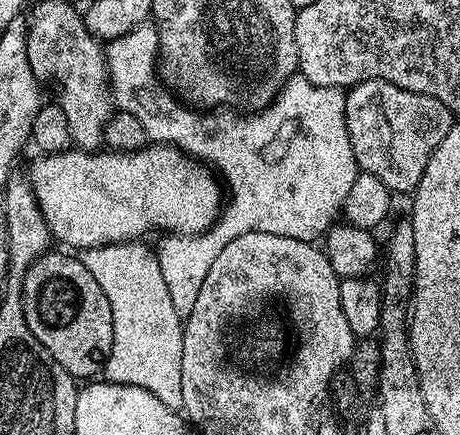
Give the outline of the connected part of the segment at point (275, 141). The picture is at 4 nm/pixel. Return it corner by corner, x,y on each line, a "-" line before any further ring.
152,20
108,42
104,50
114,106
122,113
133,113
135,119
143,123
145,137
150,142
173,145
212,167
227,190
221,216
206,233
170,233
162,236
162,241
155,245
159,271
163,271
171,303
182,319
191,315
191,307
195,307
195,299
199,299
199,287
203,287
203,279
207,279
211,263
215,263
219,251
223,251
231,239
251,231
267,231
267,235
287,235
287,239
316,242
333,228
347,199
347,191
351,191
351,183
355,183
359,172
345,126
345,93
342,90
319,87
306,77
294,75
273,104
254,112
252,116
241,111
202,111
184,104
162,82
155,68
159,61
159,42
157,27

